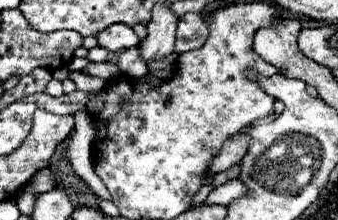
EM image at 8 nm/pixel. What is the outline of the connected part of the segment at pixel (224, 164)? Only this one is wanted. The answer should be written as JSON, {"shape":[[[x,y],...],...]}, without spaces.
{"shape":[[[239,135],[239,137],[230,138],[225,141],[225,145],[221,147],[219,155],[213,159],[211,163],[211,173],[219,173],[219,171],[225,171],[229,169],[231,165],[235,165],[237,161],[243,159],[243,155],[247,153],[249,146],[250,136],[249,135]]]}

